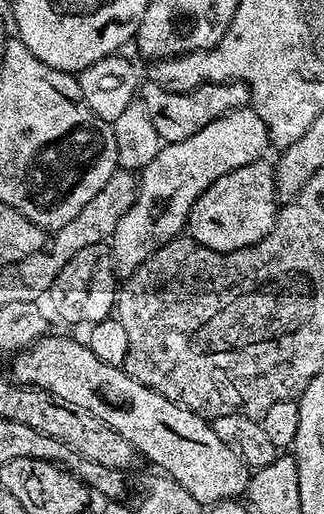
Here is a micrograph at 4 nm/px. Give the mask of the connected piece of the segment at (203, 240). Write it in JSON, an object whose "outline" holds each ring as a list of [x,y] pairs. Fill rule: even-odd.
{"outline":[[[259,159],[244,167],[236,167],[236,171],[228,171],[228,175],[216,179],[216,183],[196,199],[190,208],[188,233],[198,245],[217,253],[234,253],[267,237],[278,218],[279,208],[274,165],[266,159]]]}

